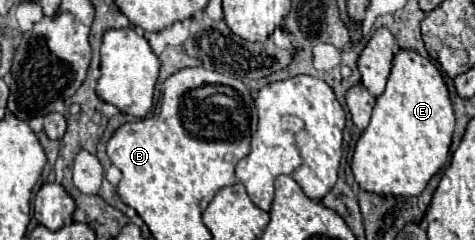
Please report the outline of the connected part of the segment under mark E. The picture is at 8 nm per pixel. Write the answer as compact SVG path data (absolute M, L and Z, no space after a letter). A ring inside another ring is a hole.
M401 49L393 57L391 75L387 79L383 95L377 97L377 103L373 107L371 123L361 133L355 153L353 153L353 175L361 189L379 193L379 195L419 195L429 179L443 167L443 163L449 157L449 145L451 135L455 129L455 117L453 107L449 99L447 85L441 77L441 71L425 57L415 53L413 49Z

